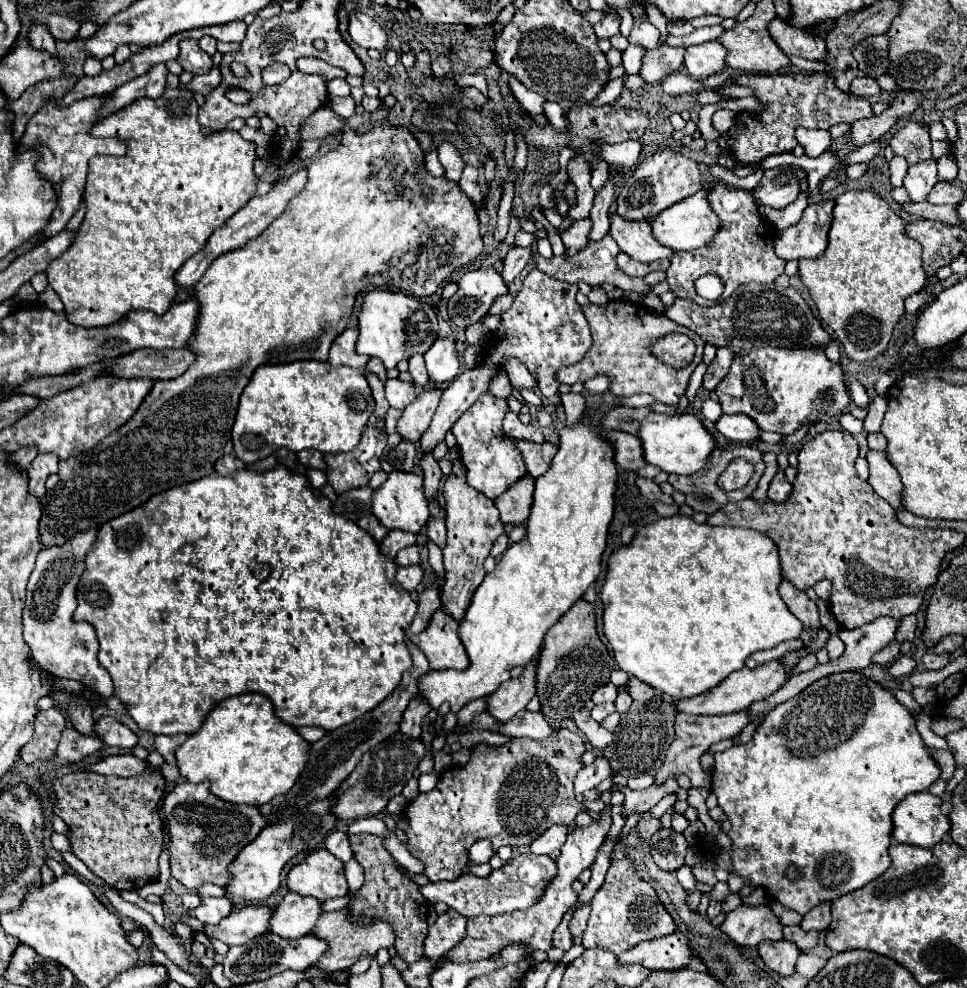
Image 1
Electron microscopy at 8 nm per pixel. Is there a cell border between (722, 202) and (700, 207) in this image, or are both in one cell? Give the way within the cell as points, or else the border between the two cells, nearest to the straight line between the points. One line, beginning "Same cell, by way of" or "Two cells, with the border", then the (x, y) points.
Two cells, with the border (675, 252), (688, 252), (707, 247), (715, 240), (716, 235), (719, 235), (721, 229), (720, 216), (716, 215), (708, 199), (708, 190)

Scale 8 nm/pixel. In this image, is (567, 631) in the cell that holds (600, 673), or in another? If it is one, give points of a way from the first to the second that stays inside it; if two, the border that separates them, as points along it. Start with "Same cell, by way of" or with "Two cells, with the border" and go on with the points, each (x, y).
Same cell, by way of (584, 652)

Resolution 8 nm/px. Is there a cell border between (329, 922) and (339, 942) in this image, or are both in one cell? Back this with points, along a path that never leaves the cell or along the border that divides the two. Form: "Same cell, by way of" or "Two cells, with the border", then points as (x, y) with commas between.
Same cell, by way of (339, 940)

